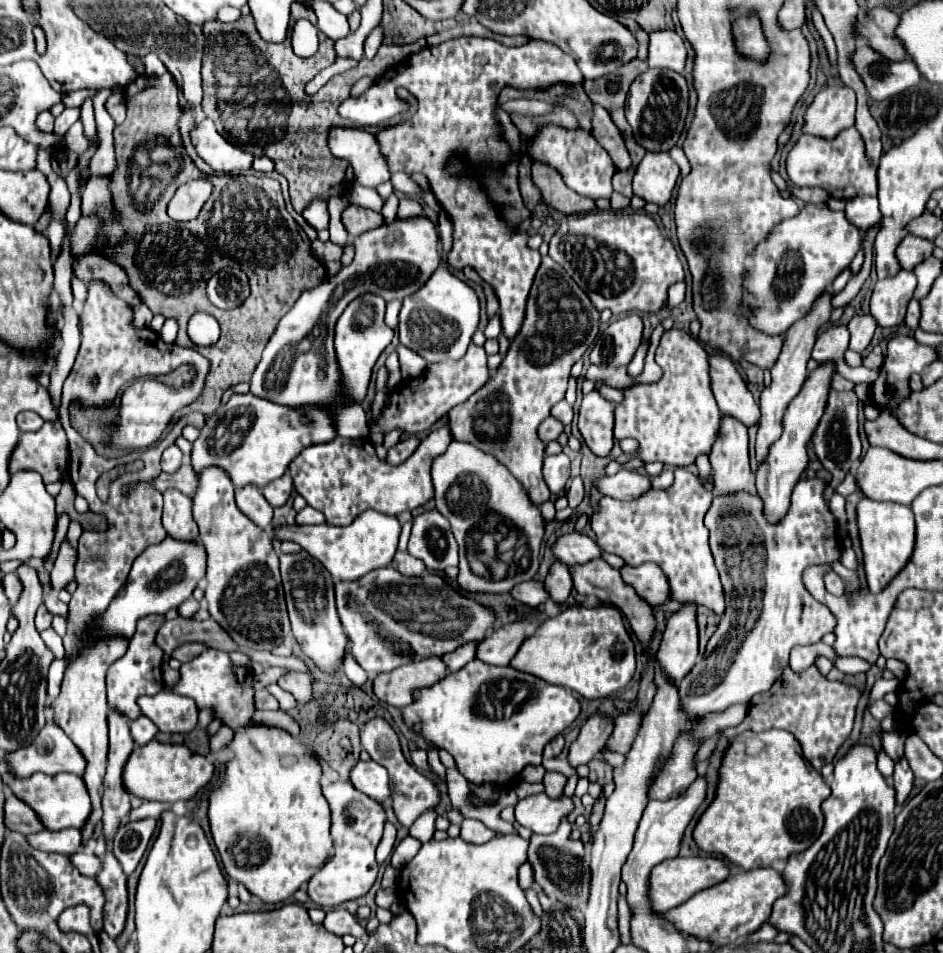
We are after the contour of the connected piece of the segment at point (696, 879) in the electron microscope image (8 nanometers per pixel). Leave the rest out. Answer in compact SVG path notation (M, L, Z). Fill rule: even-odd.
M678 856L672 860L664 860L652 868L650 878L648 878L650 904L656 912L668 912L668 910L680 906L682 902L686 902L688 898L692 898L696 892L722 882L724 878L728 878L728 874L730 874L730 870L718 858L694 858L694 856L680 858Z

